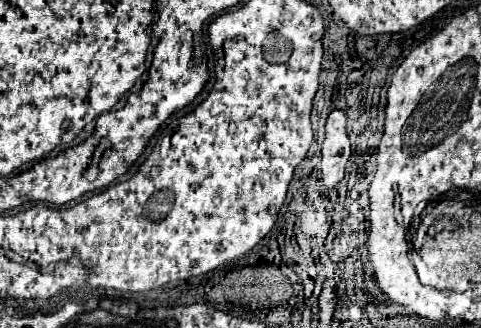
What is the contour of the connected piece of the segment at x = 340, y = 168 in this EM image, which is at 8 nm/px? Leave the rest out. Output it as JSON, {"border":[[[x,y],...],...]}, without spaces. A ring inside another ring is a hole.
{"border":[[[341,109],[331,111],[327,117],[325,139],[321,147],[321,171],[323,171],[323,183],[327,187],[335,187],[343,179],[345,163],[349,161],[351,155],[345,121],[347,117]]]}

